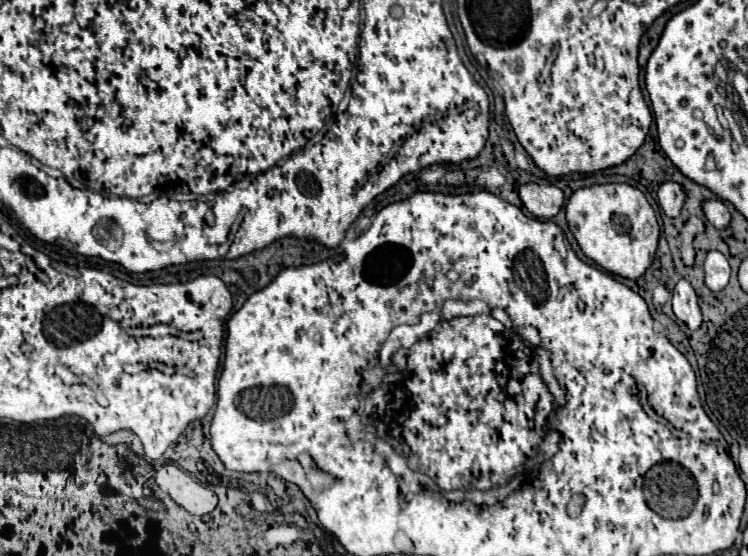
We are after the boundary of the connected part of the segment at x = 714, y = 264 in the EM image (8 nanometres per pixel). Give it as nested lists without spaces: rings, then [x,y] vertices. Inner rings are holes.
[[[717,250],[710,251],[706,255],[704,271],[706,271],[706,285],[712,291],[722,291],[729,282],[731,267],[726,257]]]

